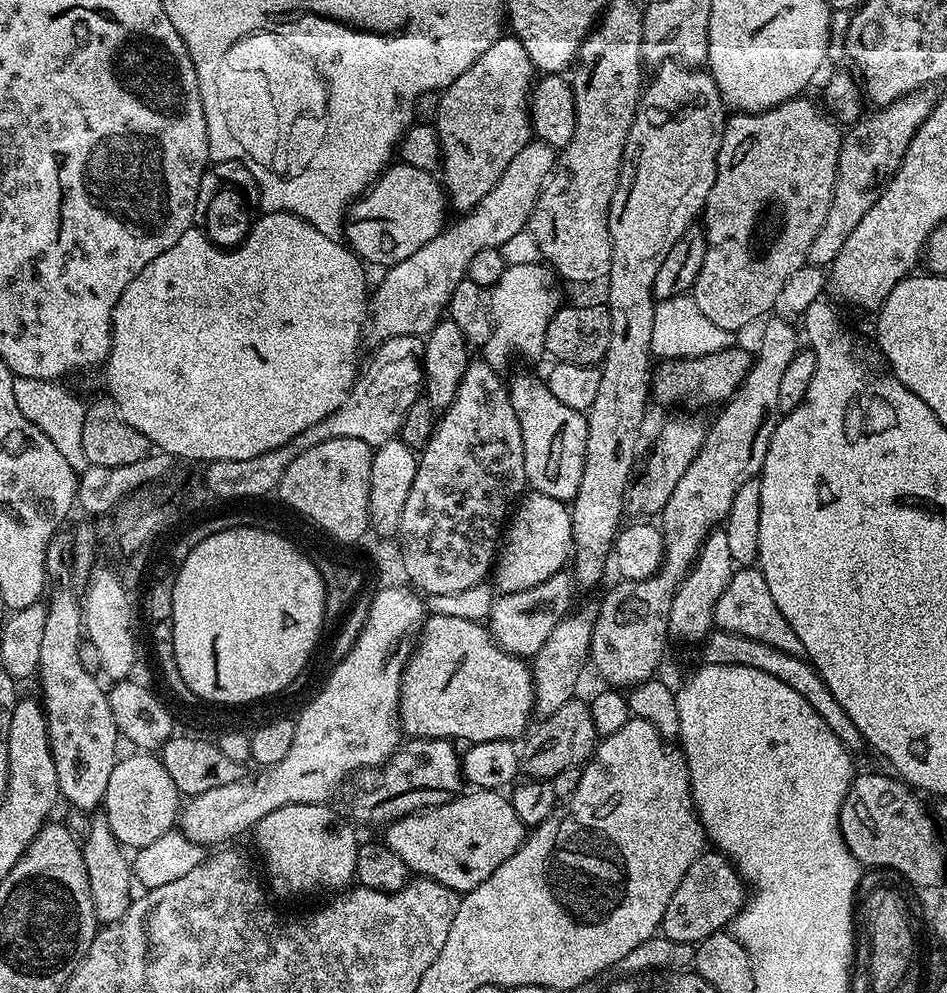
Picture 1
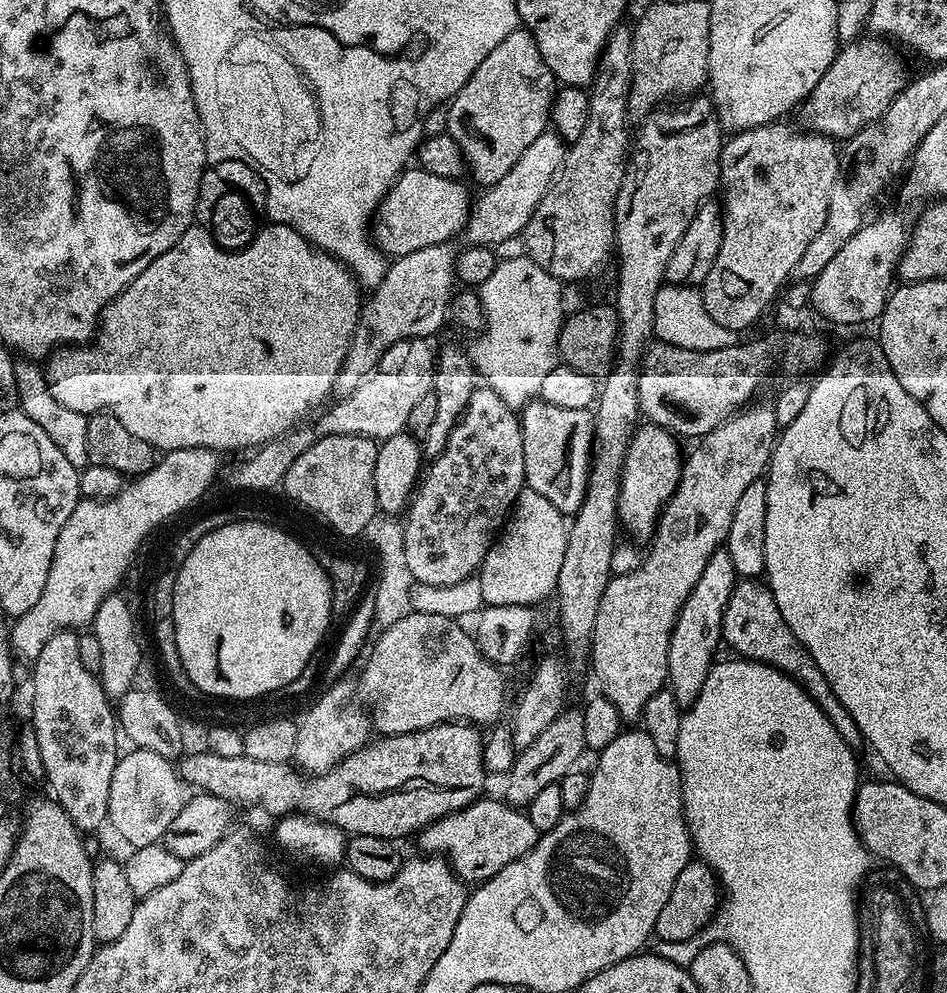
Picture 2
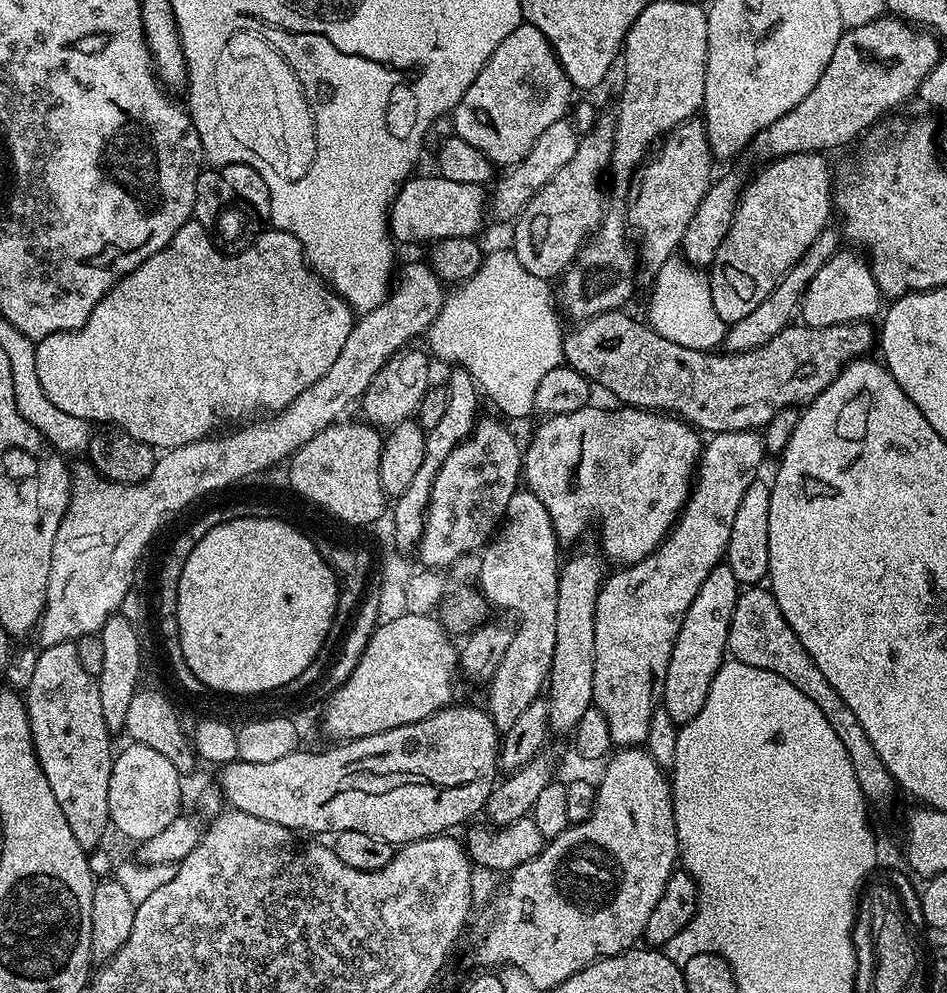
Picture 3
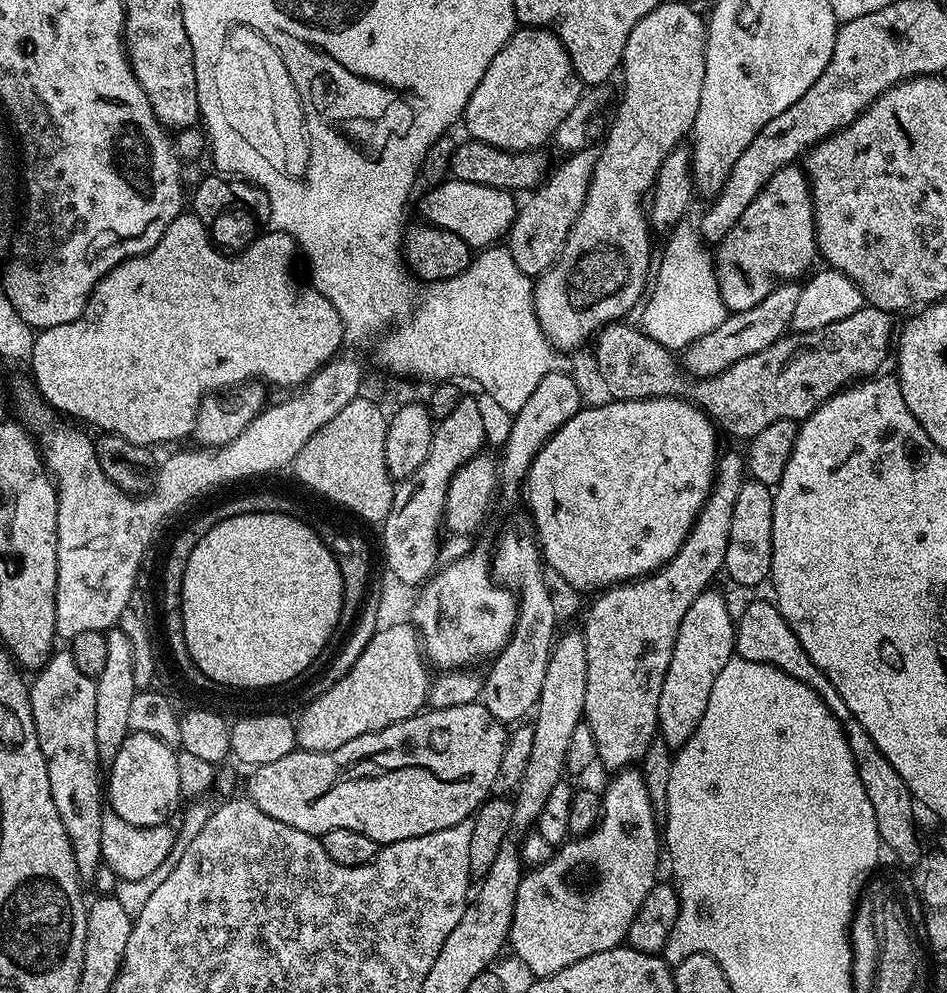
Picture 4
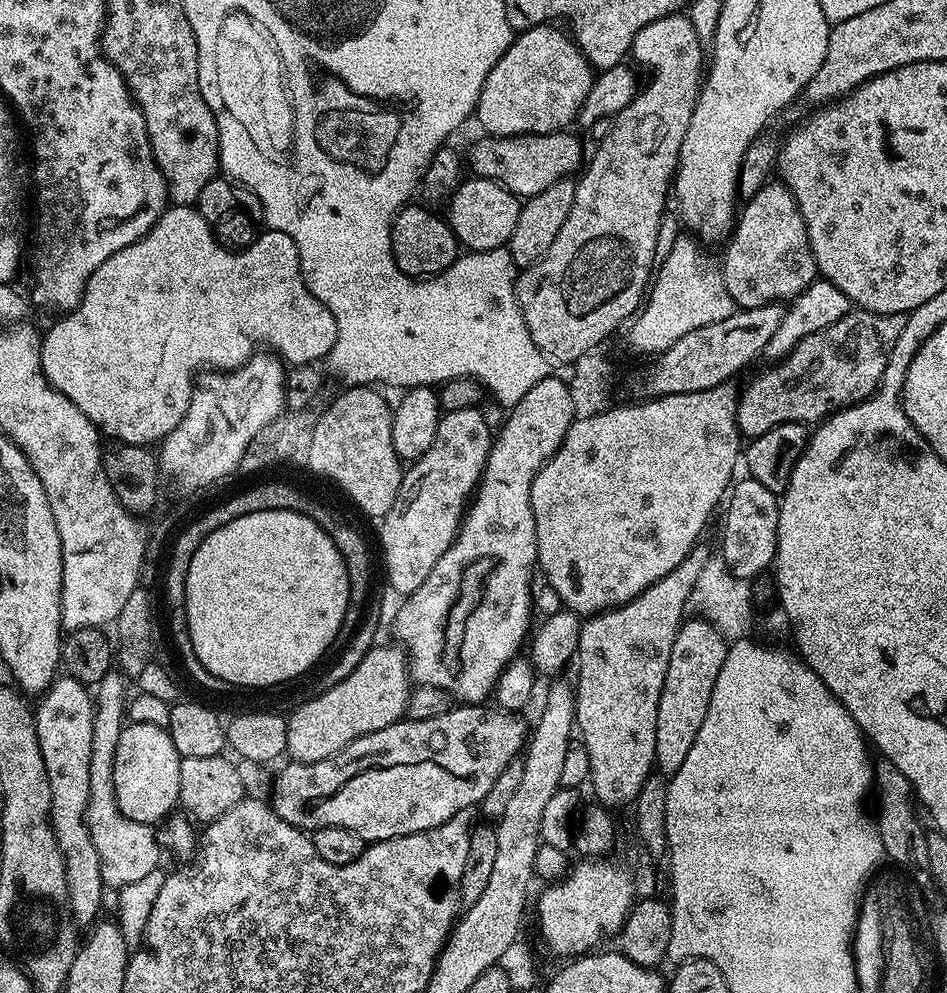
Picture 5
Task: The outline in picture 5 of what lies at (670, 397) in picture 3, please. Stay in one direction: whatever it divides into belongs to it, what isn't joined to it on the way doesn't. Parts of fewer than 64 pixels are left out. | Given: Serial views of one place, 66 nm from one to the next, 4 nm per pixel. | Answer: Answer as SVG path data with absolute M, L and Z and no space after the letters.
M849 310L842 318L838 318L838 322L802 338L802 342L794 346L789 356L773 363L769 372L758 373L745 388L739 389L736 425L740 428L741 437L751 438L758 434L766 434L766 430L774 430L774 426L782 422L798 422L812 426L827 420L832 413L839 412L842 408L861 404L880 387L880 381L888 368L888 359L894 350L894 342L898 342L898 334L902 334L905 327L906 316L903 312L878 314Z

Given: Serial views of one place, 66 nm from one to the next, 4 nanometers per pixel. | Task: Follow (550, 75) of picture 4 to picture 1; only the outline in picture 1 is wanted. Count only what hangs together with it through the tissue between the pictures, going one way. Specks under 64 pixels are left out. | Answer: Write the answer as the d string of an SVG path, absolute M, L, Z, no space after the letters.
M502 34L448 88L439 93L440 105L434 127L440 139L442 187L448 203L457 213L468 212L502 178L502 170L518 155L518 150L533 139L529 101L533 92L534 69L526 46L511 34Z

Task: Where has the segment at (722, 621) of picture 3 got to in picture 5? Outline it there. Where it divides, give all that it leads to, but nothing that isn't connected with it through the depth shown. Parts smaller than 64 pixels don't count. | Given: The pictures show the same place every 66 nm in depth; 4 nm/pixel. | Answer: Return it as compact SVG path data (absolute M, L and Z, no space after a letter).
M703 618L685 619L676 631L674 646L670 650L670 666L666 666L662 694L658 698L655 767L665 777L672 777L678 766L686 762L686 754L690 754L694 738L698 738L706 710L710 710L714 682L718 682L718 673L722 671L722 662L726 662L729 647L723 634Z

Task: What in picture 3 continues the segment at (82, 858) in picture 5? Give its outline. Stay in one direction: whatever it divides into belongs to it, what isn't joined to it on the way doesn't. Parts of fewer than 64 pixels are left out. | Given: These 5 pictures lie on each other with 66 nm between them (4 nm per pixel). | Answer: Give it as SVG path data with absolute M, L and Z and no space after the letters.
M69 642L49 648L40 648L38 654L40 654L40 657L32 664L32 677L28 680L28 692L26 691L28 717L30 718L32 741L36 747L36 757L46 774L46 782L50 782L50 790L54 790L54 798L58 798L58 806L62 806L62 815L66 818L66 822L70 822L70 831L73 832L74 838L78 838L78 846L82 846L86 850L95 849L101 847L103 840L100 839L107 832L110 832L110 774L112 773L114 759L114 748L112 752L112 740L114 738L108 731L105 720L102 719L102 701L98 695L97 677L88 674L85 667L81 665L75 643Z

